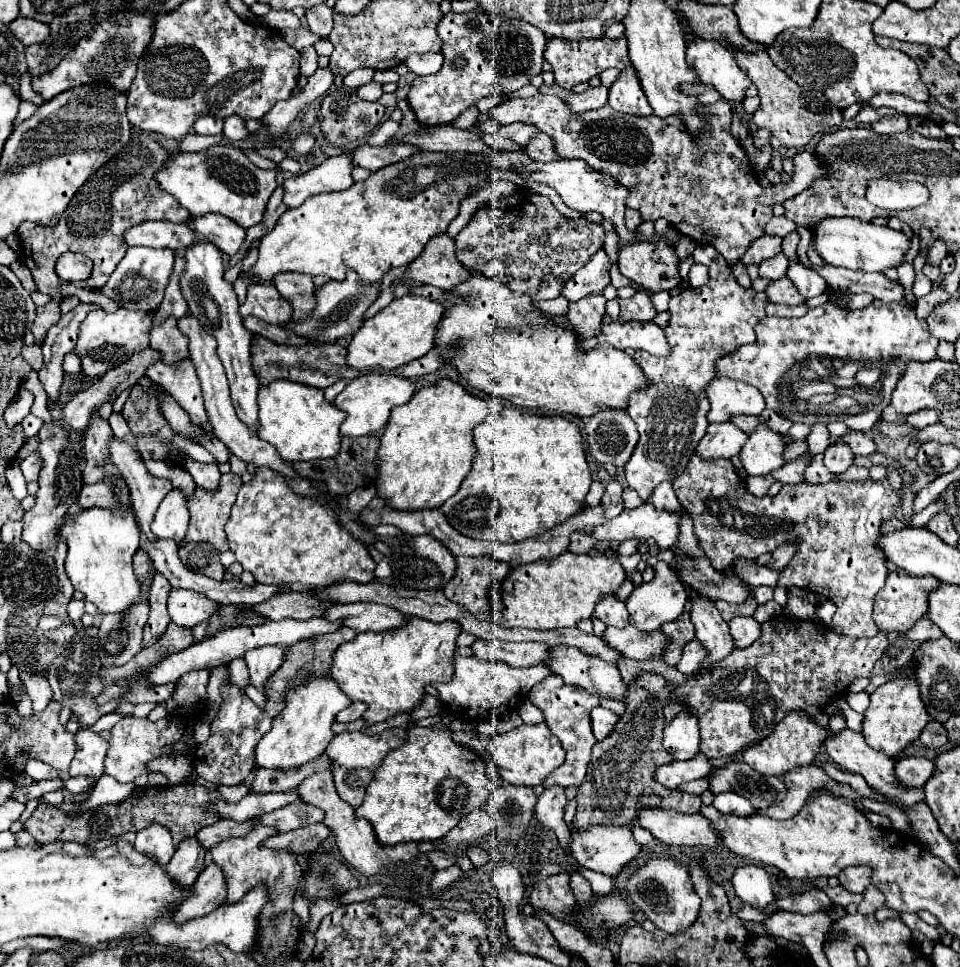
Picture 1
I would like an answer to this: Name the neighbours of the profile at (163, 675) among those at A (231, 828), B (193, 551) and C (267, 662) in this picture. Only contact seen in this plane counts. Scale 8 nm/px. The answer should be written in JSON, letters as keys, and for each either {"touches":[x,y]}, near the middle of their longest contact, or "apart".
{"A":"apart","B":"apart","C":{"touches":[262,646]}}

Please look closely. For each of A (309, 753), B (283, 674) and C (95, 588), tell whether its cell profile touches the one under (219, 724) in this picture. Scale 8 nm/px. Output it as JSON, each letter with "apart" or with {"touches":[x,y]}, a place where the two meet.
{"A":{"touches":[260,740]},"B":{"touches":[267,713]},"C":"apart"}

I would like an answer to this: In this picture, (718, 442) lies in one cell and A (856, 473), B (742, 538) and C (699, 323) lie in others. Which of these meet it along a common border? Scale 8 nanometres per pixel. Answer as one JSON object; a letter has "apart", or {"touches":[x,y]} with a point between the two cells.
{"A":"apart","B":{"touches":[711,456]},"C":{"touches":[701,437]}}

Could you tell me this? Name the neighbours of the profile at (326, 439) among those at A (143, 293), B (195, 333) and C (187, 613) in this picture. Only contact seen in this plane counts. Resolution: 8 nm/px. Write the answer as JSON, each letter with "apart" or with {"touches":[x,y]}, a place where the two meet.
{"A":"apart","B":{"touches":[271,445]},"C":"apart"}

